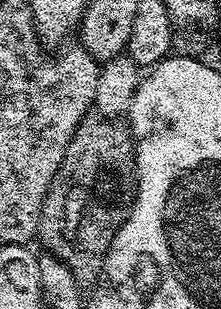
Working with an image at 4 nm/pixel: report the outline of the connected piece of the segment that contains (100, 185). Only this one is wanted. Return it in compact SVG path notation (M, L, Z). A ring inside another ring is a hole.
M88 113L73 133L65 149L65 157L41 205L38 242L43 242L44 252L55 255L61 261L65 261L65 265L69 265L69 273L73 273L73 277L79 284L98 284L99 274L103 271L103 258L106 257L107 250L111 248L116 231L127 220L134 204L135 139L131 135L130 126L115 117Z

